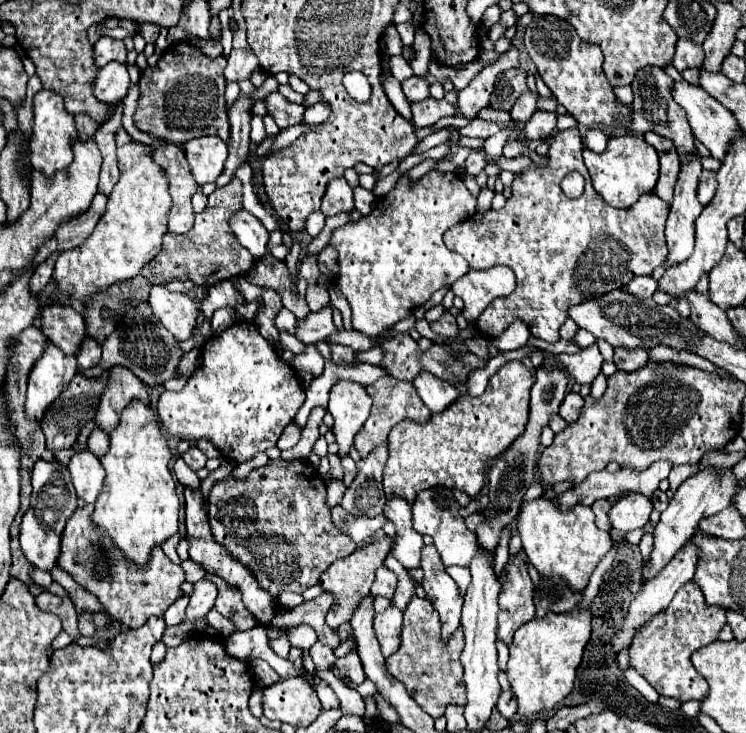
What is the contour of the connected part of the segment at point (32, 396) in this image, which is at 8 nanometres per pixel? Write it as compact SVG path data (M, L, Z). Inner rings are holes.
M51 340L45 346L41 358L29 372L27 388L27 416L37 420L45 414L45 408L69 386L69 380L77 374L77 360L63 354Z

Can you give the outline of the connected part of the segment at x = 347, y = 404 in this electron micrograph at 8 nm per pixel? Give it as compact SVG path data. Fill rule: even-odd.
M341 380L331 388L331 398L327 408L335 418L333 434L339 446L337 456L343 458L349 454L355 434L361 430L361 426L369 416L371 400L361 384Z

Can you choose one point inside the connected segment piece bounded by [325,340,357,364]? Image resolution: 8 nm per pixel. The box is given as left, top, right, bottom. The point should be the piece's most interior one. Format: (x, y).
(339, 353)

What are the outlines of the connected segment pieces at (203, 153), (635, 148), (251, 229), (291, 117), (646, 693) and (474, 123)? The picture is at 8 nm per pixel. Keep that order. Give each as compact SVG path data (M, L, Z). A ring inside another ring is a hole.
M203 136L185 144L191 174L199 186L215 182L227 160L227 144L219 136Z
M623 134L613 136L603 154L595 154L589 148L583 148L585 166L593 180L593 188L603 196L603 200L613 208L629 208L641 194L653 192L659 176L659 156L643 136Z
M239 210L231 218L231 228L233 228L237 240L241 242L241 246L245 246L253 254L255 260L261 260L267 254L269 232L261 224L259 218L255 218L253 214L249 214L247 210Z
M271 92L265 98L265 106L267 106L267 114L277 122L277 126L289 128L293 124L301 124L303 120L303 112L305 108L301 104L293 104L289 102L285 96L281 96L279 92Z
M629 666L624 671L625 679L631 686L633 686L639 693L648 701L653 704L657 703L659 694L657 691L643 678L634 668Z
M471 120L465 128L459 128L459 136L467 136L467 138L489 138L493 134L499 132L499 124L493 122L485 122L485 120Z

